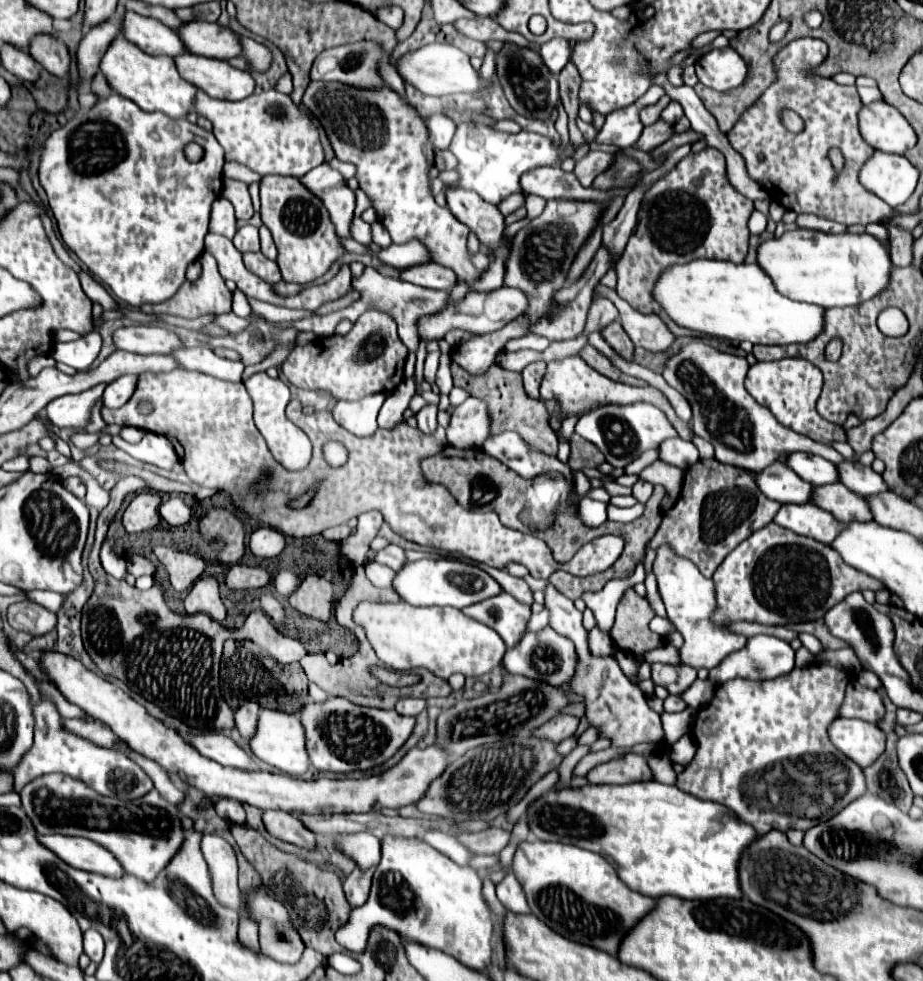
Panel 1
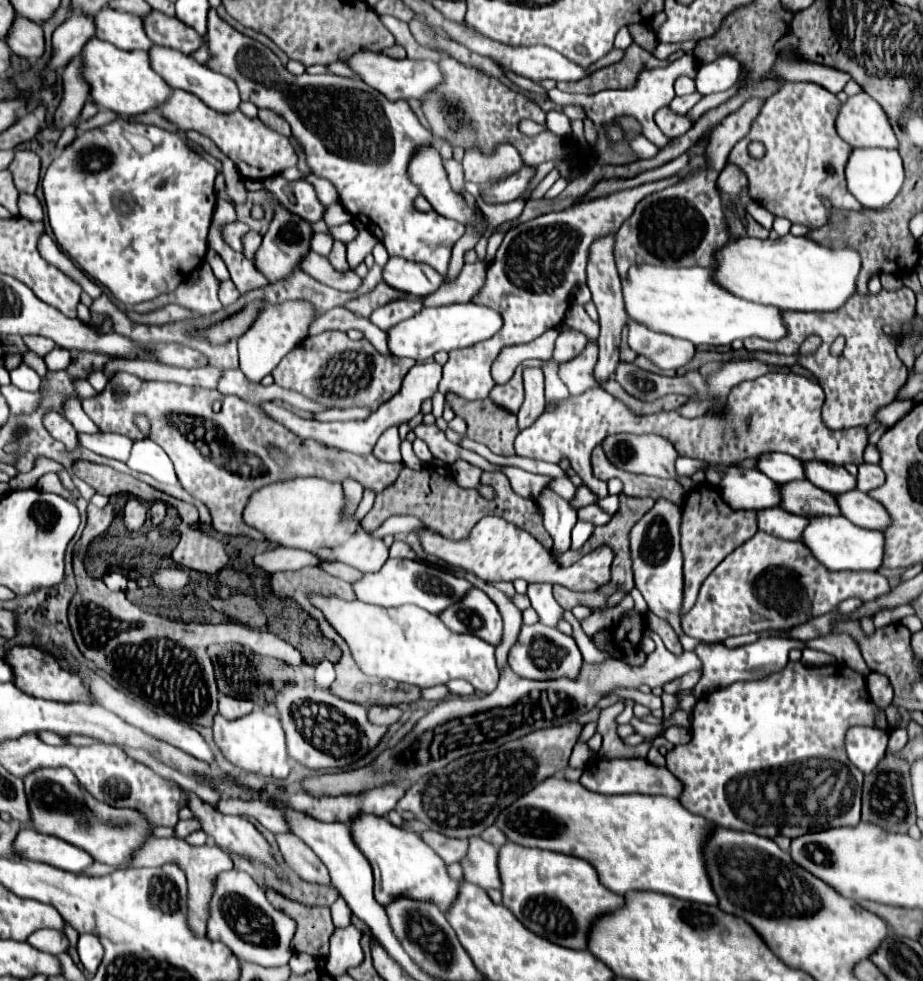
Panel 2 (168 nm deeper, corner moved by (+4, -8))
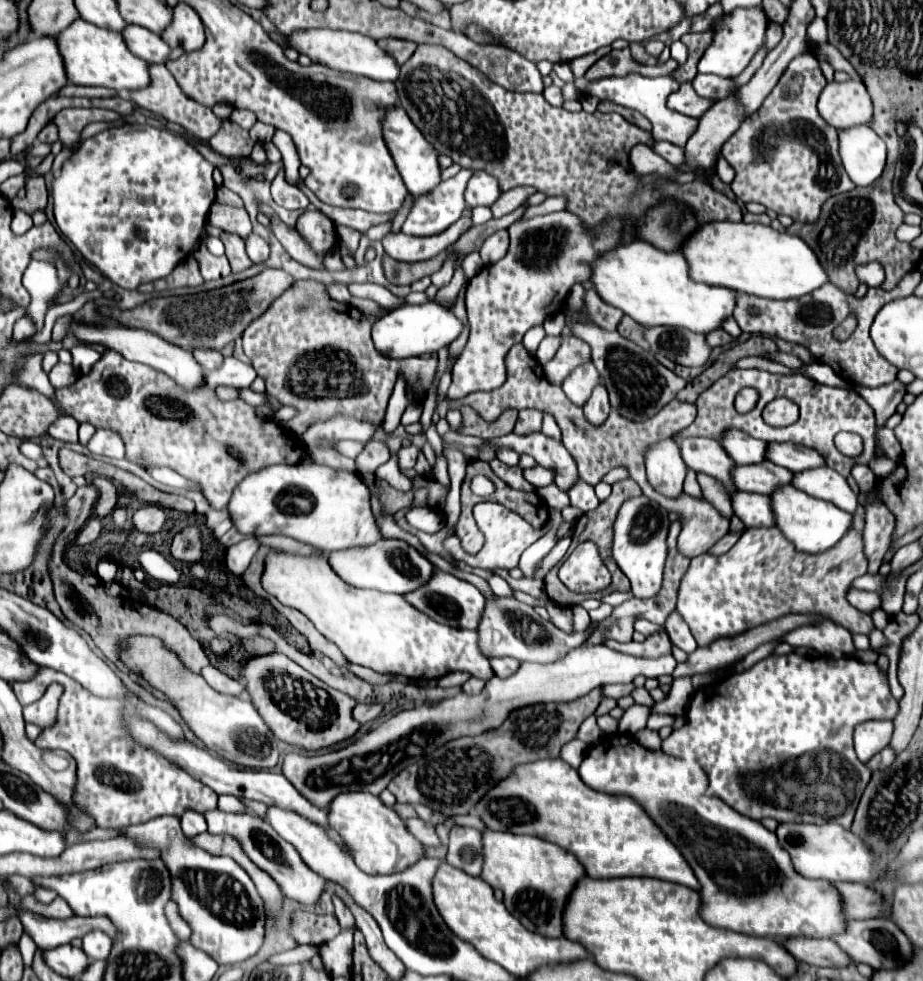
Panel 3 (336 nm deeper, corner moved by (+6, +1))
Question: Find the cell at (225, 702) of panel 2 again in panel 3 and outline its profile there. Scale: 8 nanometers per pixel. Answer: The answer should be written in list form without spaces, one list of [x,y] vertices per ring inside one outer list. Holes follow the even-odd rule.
[[[205,666],[205,668],[201,670],[201,676],[205,678],[205,682],[207,682],[213,690],[217,690],[217,692],[221,692],[221,694],[241,696],[241,694],[245,692],[245,688],[243,688],[241,682],[229,678],[227,674],[223,674],[221,670],[217,670],[217,668],[213,668],[213,666]]]

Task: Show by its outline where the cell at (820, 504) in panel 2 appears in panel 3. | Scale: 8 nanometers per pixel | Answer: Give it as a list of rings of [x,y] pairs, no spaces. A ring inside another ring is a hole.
[[[761,462],[759,466],[735,466],[735,474],[731,476],[735,478],[735,486],[739,486],[739,490],[771,494],[777,486],[791,484],[793,472],[771,462]]]

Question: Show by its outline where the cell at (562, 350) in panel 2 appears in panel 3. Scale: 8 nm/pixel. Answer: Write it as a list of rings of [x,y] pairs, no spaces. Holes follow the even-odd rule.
[[[565,336],[557,354],[543,368],[547,378],[561,386],[567,374],[571,374],[571,370],[575,370],[583,362],[591,362],[591,348],[575,336]]]

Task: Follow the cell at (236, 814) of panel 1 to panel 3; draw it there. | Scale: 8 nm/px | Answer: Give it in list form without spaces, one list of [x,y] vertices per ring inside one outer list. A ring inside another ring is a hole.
[[[221,810],[207,812],[205,818],[207,818],[211,834],[233,834],[243,844],[243,850],[247,852],[247,856],[259,868],[263,868],[267,874],[271,874],[271,878],[281,886],[281,890],[287,898],[297,900],[301,904],[315,904],[319,900],[319,896],[325,890],[325,880],[319,874],[313,874],[313,870],[299,858],[297,850],[291,844],[287,844],[271,828],[269,822],[265,822],[253,814],[227,814]]]

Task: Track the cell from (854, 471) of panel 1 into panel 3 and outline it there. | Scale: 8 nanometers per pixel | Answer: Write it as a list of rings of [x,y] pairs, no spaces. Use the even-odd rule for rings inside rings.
[[[769,442],[767,444],[767,460],[775,462],[777,466],[783,466],[791,472],[825,466],[825,460],[821,458],[821,454],[817,454],[811,448],[793,444],[793,442]]]

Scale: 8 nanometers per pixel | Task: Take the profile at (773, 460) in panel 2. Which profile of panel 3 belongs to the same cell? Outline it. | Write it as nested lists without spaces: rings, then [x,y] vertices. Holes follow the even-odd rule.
[[[727,430],[719,442],[737,464],[759,464],[765,460],[767,444],[763,440],[751,438],[749,434],[743,434],[741,430]]]

